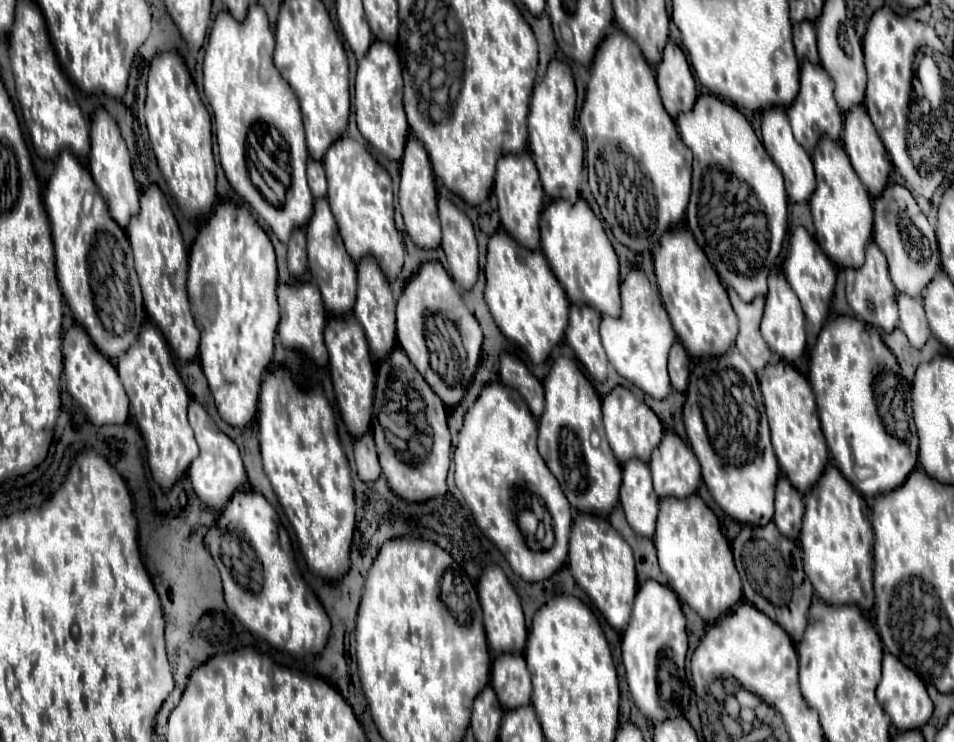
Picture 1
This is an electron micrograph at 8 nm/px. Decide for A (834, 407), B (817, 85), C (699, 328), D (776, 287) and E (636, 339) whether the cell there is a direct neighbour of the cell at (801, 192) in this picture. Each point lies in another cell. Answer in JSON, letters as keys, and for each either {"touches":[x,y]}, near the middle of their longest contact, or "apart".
{"A":"apart","B":{"touches":[793,132]},"C":"apart","D":"apart","E":"apart"}

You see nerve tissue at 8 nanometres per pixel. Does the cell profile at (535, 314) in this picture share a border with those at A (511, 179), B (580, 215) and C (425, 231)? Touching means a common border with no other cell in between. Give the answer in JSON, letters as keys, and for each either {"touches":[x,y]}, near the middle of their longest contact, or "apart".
{"A":{"touches":[517,241]},"B":{"touches":[555,275]},"C":"apart"}

